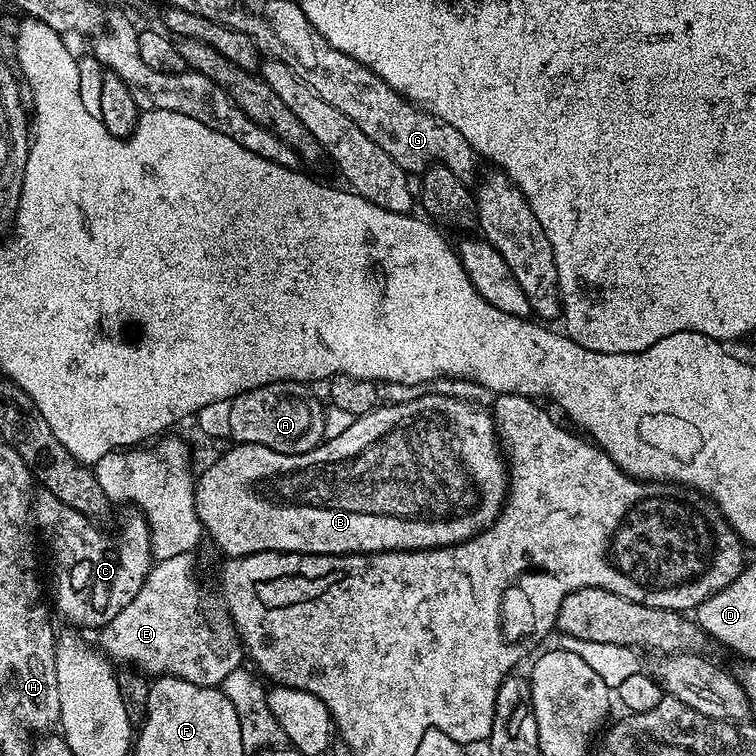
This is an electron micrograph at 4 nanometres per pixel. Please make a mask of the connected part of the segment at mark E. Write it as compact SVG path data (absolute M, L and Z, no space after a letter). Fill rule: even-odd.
M186 553L153 563L142 590L134 594L134 599L118 613L118 618L99 629L98 648L109 661L120 666L131 666L152 678L177 676L203 688L220 686L231 671L245 663L244 646L240 643L239 634L233 629L232 619L227 611L220 606L209 612L204 609L204 596L200 593L199 582L196 581L195 558L193 553Z

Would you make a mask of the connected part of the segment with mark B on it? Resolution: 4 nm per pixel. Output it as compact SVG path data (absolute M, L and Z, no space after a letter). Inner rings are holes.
M416 394L403 404L388 402L383 406L377 406L365 416L355 417L345 432L340 432L337 436L329 435L318 447L306 454L286 454L257 444L233 443L232 448L225 450L224 460L214 461L201 476L200 474L198 476L199 517L206 526L207 539L216 540L217 546L224 548L223 555L228 558L249 556L258 550L301 552L323 556L349 556L355 552L409 552L419 548L441 548L466 542L478 533L484 532L497 520L508 498L510 469L493 418L491 411L481 412L478 405L471 404L468 400L459 400L456 396Z

